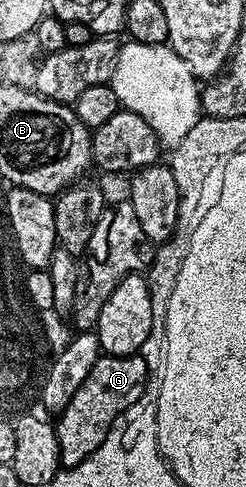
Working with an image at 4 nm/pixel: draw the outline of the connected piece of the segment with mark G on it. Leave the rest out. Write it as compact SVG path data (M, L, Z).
M101 354L94 369L90 369L90 374L86 376L86 381L82 381L74 397L70 397L70 405L66 405L66 409L58 413L57 419L60 420L55 420L61 468L73 467L86 461L86 457L90 457L94 449L98 449L98 445L106 441L118 413L134 405L134 401L138 401L138 397L144 395L149 378L143 354Z

